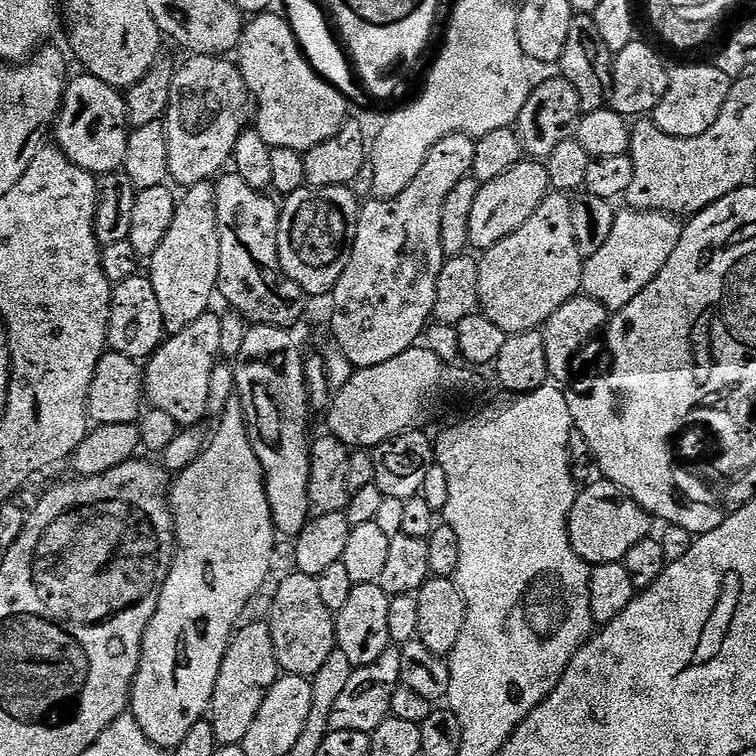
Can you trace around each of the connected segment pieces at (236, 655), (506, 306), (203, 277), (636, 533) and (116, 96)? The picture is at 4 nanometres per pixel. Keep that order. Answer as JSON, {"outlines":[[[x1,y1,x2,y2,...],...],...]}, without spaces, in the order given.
{"outlines":[[[267,623,246,624,232,637,222,658,222,670,218,670,218,682,212,695,210,723,216,743,220,746,243,745,250,726,254,726,254,718,258,718,258,710,262,710,262,702,266,702,266,694,282,675,280,663,274,654,271,627]],[[553,191,518,231,479,257,479,311,503,332,535,332,558,306,570,302,581,291,584,261,578,242,574,242,571,199]],[[203,180,191,185,185,196,181,195,176,202,174,222,162,238,162,246,154,250,150,258,152,272,150,279,154,286,154,294,158,294,158,306,162,306,165,333,181,332,186,330,202,314,206,314,213,307,212,295,215,297,220,283,220,239,218,238,218,214,216,213,216,185,212,180]],[[603,478,597,484,587,485,577,495,568,519,568,533,574,550,589,566,618,564,634,546,653,535,653,517,638,502,616,484]],[[73,75,64,88,64,101,54,125,55,143,64,157,97,177,123,169,128,146,128,106,125,97,102,78]]]}

